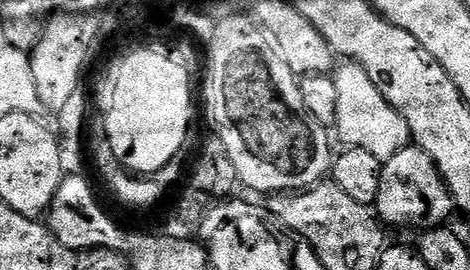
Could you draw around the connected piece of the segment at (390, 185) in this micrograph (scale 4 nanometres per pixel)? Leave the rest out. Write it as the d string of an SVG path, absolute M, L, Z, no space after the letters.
M408 146L386 157L381 174L381 190L377 190L373 208L384 225L396 224L399 228L422 230L446 225L447 215L453 212L453 201L451 191L441 178L433 158L429 158L425 150Z

